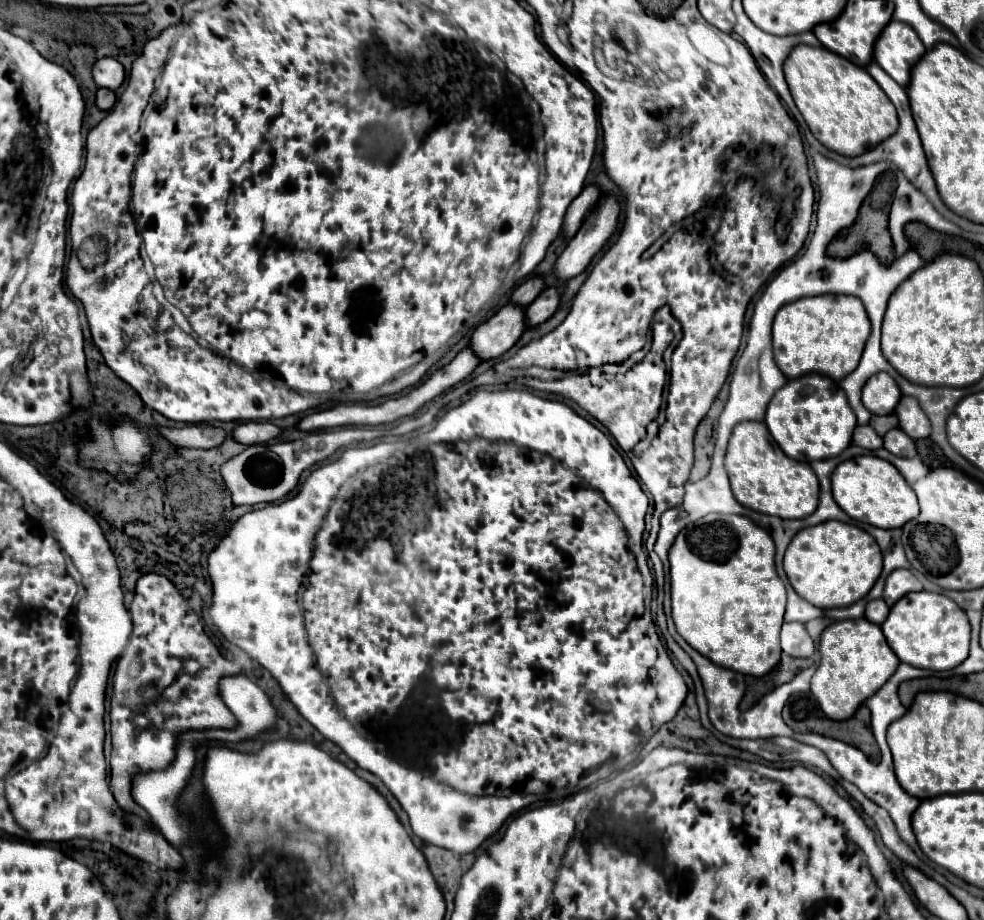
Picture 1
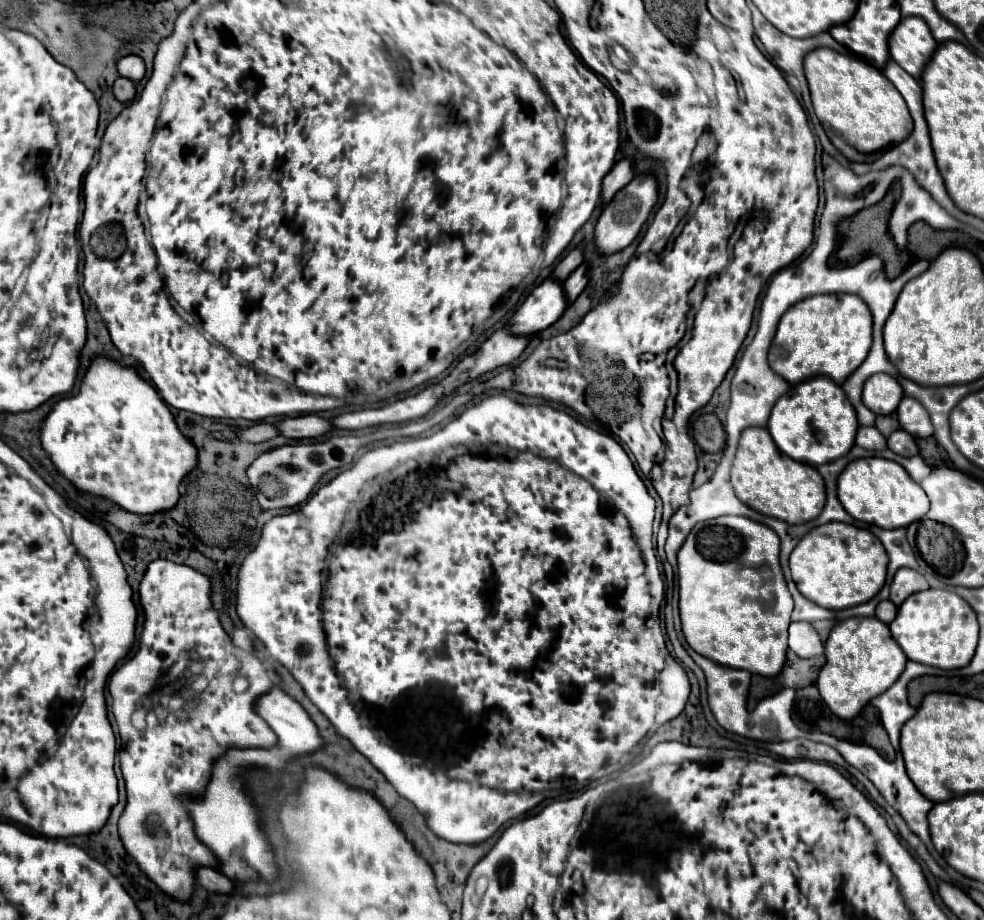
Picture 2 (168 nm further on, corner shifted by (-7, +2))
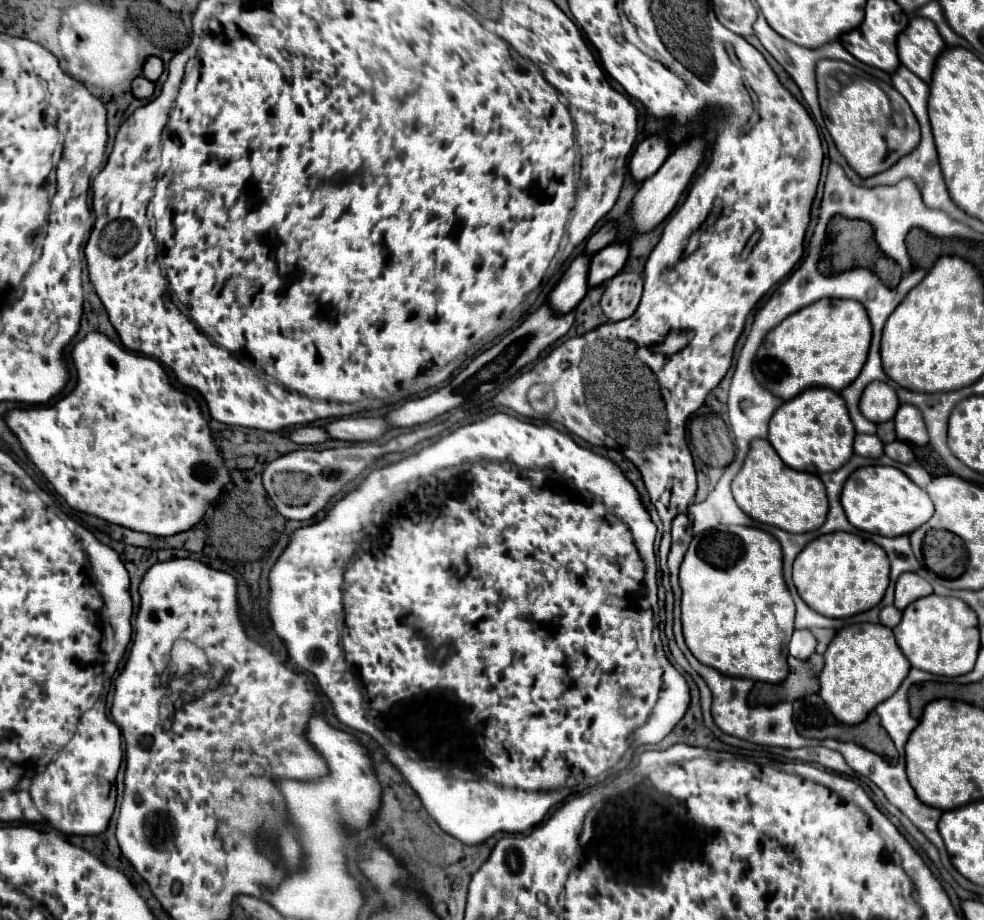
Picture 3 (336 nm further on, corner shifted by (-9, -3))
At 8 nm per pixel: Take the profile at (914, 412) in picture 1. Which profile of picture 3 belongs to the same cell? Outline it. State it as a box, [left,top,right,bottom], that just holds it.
[894,405,928,445]

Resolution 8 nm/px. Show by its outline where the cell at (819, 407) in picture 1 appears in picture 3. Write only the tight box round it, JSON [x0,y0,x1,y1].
[768,387,854,473]

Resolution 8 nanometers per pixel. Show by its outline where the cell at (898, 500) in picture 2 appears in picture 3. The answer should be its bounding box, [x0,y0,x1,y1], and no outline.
[842,467,934,537]

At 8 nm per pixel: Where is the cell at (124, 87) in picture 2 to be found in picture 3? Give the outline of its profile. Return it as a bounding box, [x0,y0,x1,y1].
[132,77,156,99]

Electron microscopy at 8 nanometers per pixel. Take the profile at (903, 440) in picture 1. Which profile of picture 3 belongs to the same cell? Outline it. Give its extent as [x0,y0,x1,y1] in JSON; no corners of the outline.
[886,441,914,463]

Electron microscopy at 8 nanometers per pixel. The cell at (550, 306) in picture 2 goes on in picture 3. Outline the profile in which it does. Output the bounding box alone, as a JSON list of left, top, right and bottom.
[548,255,590,313]

